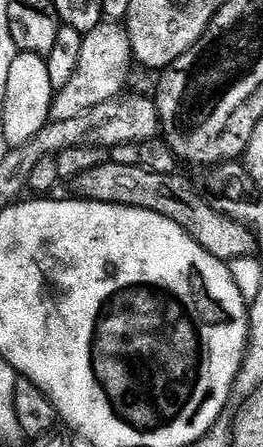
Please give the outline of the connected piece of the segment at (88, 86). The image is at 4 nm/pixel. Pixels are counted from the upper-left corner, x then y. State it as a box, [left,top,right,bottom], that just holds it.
[50,24,132,121]

